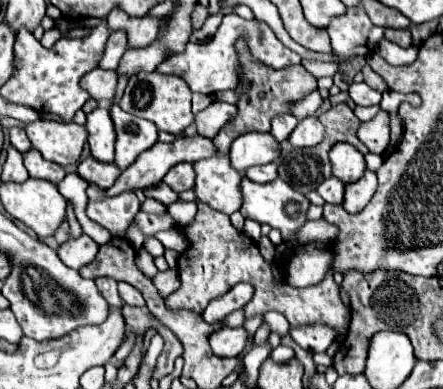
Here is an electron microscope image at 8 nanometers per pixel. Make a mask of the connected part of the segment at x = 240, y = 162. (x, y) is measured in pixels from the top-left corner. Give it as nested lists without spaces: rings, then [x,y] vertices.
[[[248,132],[238,136],[230,148],[230,162],[236,170],[244,172],[250,166],[270,164],[278,160],[280,144],[268,132]]]

